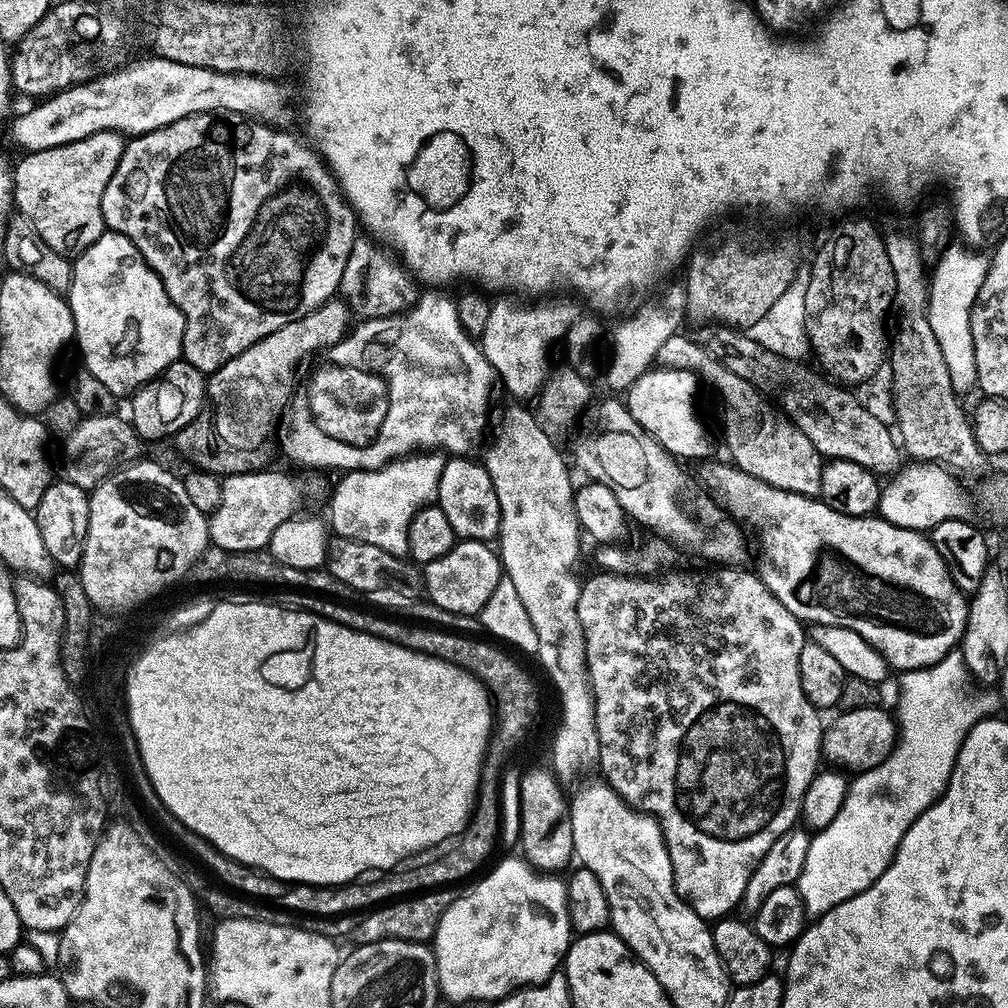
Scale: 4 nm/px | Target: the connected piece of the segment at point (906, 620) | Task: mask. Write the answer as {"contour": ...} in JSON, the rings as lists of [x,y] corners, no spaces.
{"contour":[[[712,463],[699,465],[699,479],[719,497],[727,515],[740,518],[745,512],[754,527],[764,528],[758,575],[790,614],[809,625],[829,624],[854,630],[900,672],[929,668],[959,645],[968,621],[969,597],[956,585],[952,569],[923,531],[899,528],[876,514],[847,516],[819,498],[775,488],[731,463]]]}

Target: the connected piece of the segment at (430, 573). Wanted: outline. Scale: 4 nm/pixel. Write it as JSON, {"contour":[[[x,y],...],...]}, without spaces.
{"contour":[[[460,540],[449,552],[442,554],[442,558],[434,558],[434,562],[422,568],[422,588],[427,599],[461,618],[479,617],[501,578],[502,565],[497,549],[483,540]]]}

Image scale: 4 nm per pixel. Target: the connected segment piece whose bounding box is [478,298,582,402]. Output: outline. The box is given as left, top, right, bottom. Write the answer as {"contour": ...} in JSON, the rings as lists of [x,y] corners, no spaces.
{"contour":[[[500,298],[497,299],[500,301],[495,301],[495,303],[492,304],[492,313],[490,314],[489,320],[486,321],[486,330],[484,331],[484,335],[479,337],[478,343],[481,348],[484,349],[484,353],[486,354],[486,358],[490,362],[490,366],[493,370],[496,371],[499,383],[502,385],[504,384],[504,388],[506,391],[509,392],[512,396],[517,396],[517,401],[520,402],[528,402],[524,400],[528,400],[531,398],[539,397],[540,392],[543,391],[544,385],[547,384],[548,379],[550,377],[550,370],[548,370],[548,355],[552,352],[552,340],[557,340],[557,342],[563,341],[565,337],[567,337],[568,334],[568,327],[572,324],[572,321],[578,319],[580,315],[582,314],[581,309],[576,309],[574,305],[572,304],[548,304],[552,302],[544,302],[541,304],[544,304],[541,306],[541,308],[523,308],[520,304],[511,304],[511,299],[508,298]]]}

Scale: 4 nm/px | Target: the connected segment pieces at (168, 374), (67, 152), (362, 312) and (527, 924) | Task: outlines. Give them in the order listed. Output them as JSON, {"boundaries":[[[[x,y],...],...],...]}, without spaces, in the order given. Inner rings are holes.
{"boundaries":[[[[183,358],[175,360],[161,376],[131,393],[131,400],[130,423],[141,440],[145,442],[164,440],[175,432],[183,433],[188,425],[193,424],[201,415],[200,411],[203,410],[204,404],[206,408],[205,373],[187,364]]],[[[119,132],[90,134],[78,142],[54,146],[50,150],[38,150],[21,155],[21,160],[12,168],[12,199],[19,215],[27,216],[33,232],[39,234],[42,242],[58,254],[75,258],[85,252],[106,231],[102,218],[102,194],[106,194],[106,182],[114,174],[124,153],[126,140]]],[[[358,238],[354,242],[350,258],[346,258],[346,270],[342,270],[339,295],[348,305],[348,311],[353,317],[401,315],[420,301],[421,285],[413,279],[408,269],[393,259],[379,243],[368,240]]],[[[523,858],[504,860],[493,872],[487,872],[469,892],[465,891],[449,906],[435,930],[436,973],[445,1001],[453,1000],[456,1004],[468,1004],[471,1000],[491,1002],[521,988],[543,984],[561,967],[574,939],[568,917],[568,886],[559,875],[545,874]]]]}

